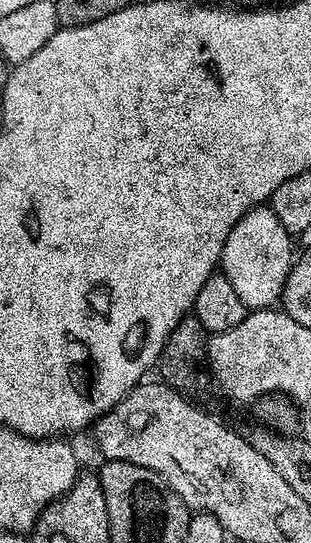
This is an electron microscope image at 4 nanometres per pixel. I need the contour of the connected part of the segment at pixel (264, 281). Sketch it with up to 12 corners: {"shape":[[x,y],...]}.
{"shape":[[268,206],[230,230],[218,268],[245,309],[283,297],[293,237]]}

